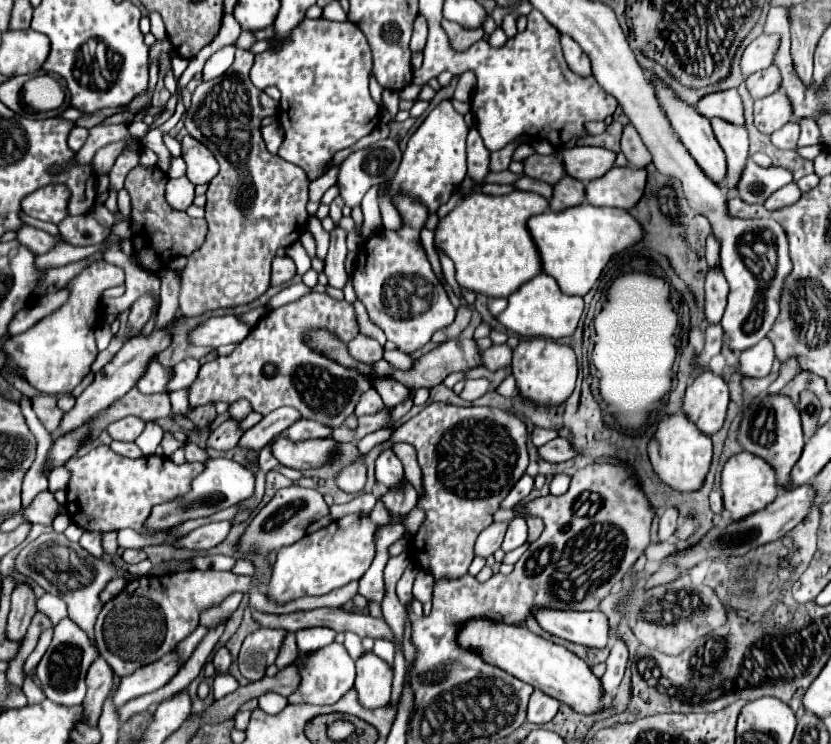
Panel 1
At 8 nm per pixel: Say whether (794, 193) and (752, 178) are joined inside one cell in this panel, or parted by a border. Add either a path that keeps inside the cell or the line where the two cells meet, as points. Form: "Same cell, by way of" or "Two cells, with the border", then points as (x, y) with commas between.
Two cells, with the border (764, 205), (764, 202), (776, 190), (786, 186), (786, 184), (791, 184), (793, 181)

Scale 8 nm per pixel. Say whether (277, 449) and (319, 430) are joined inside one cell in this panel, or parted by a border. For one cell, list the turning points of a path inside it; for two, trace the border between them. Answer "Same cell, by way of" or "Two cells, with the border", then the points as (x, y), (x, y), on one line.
Two cells, with the border (285, 434), (290, 440), (293, 441), (302, 441), (307, 439), (322, 439), (331, 437)

